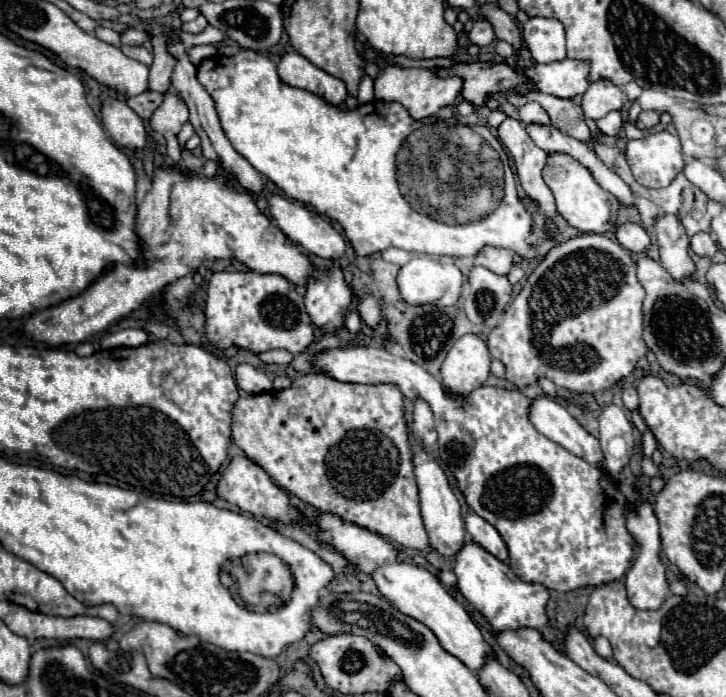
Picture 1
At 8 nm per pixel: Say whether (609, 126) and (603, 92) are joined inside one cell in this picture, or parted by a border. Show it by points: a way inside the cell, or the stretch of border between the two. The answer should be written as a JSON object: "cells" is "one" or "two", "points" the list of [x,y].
{"cells":"two","points":[[596,121],[598,119],[601,119],[602,117],[605,117],[606,115],[608,115],[608,113],[611,113],[612,111],[620,112]]}

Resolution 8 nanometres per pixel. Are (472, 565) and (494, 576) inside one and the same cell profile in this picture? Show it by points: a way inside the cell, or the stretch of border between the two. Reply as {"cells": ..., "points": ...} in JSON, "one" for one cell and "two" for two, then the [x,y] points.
{"cells":"one","points":[[483,568]]}

